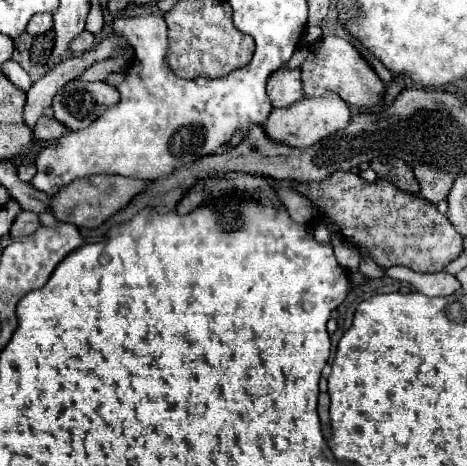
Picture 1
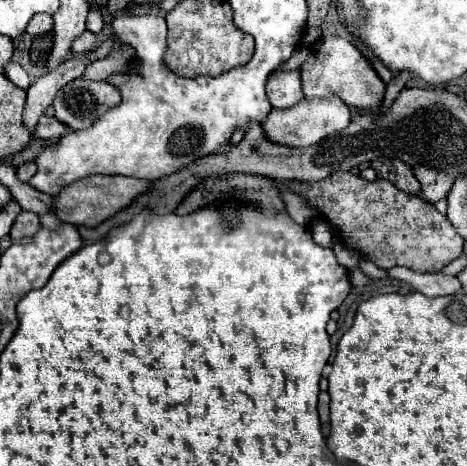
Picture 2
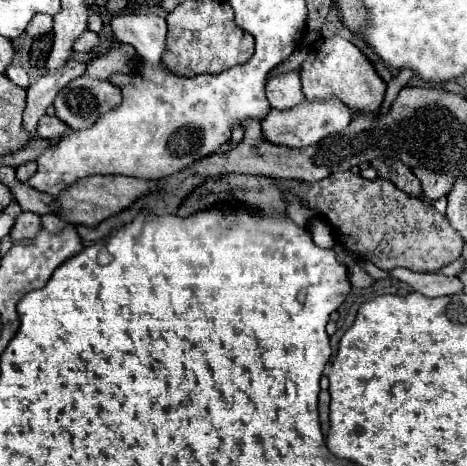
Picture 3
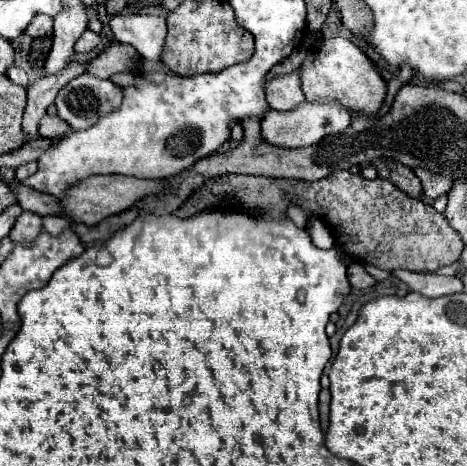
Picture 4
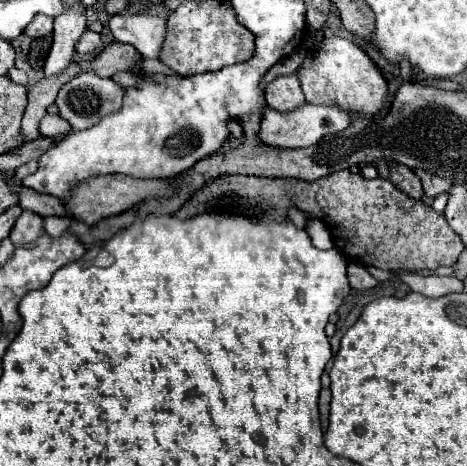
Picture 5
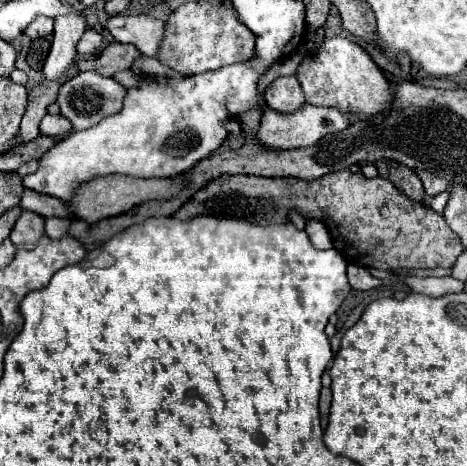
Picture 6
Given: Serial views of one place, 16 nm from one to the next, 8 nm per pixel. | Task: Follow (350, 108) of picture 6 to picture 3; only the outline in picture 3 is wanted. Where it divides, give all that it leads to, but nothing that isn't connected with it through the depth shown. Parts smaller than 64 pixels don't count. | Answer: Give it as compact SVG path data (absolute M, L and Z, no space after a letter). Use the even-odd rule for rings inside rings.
M340 36L322 38L320 44L310 50L300 66L300 80L306 100L330 100L338 98L346 108L356 112L376 112L382 106L386 84L376 72L374 64L350 42Z

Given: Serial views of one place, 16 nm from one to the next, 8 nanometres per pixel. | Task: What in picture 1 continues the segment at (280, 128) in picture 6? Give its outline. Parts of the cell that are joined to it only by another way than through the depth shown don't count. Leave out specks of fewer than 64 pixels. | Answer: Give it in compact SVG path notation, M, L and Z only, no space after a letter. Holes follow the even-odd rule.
M328 94L322 98L304 98L300 104L292 104L292 108L274 108L264 124L264 132L270 140L286 144L286 146L296 146L296 148L306 148L316 144L318 140L346 128L350 122L350 108L340 100L336 94Z

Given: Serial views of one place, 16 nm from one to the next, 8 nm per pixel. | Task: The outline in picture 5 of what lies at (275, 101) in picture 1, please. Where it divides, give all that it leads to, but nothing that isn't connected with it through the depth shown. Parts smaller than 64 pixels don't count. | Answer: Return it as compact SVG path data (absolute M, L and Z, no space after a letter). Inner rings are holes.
M296 74L278 76L266 86L266 104L278 112L292 112L304 104L304 94Z

